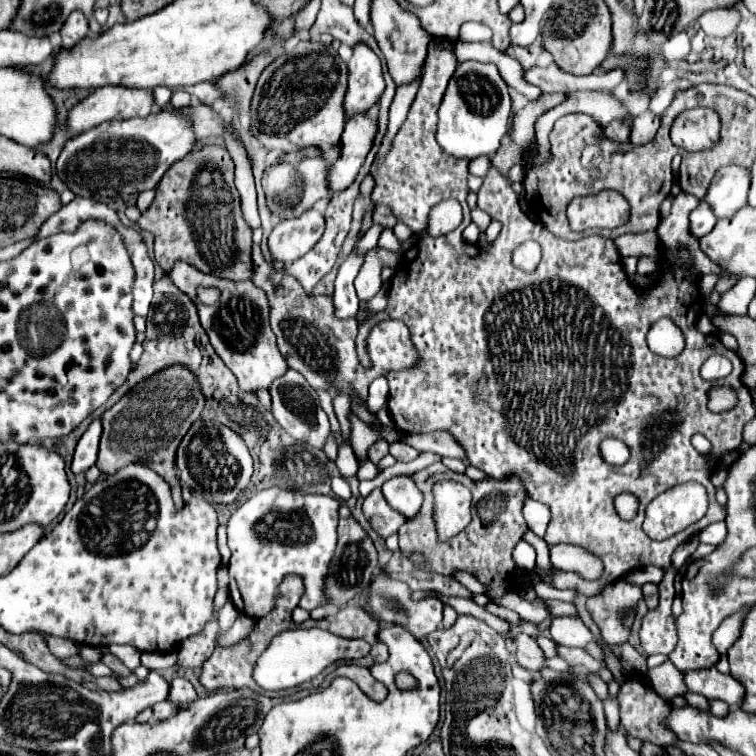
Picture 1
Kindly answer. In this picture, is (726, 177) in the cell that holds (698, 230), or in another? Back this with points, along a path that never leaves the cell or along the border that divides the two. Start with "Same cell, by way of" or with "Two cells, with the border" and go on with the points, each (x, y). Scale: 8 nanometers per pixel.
Two cells, with the border (702, 201), (705, 201), (712, 208), (713, 214), (716, 216), (716, 219), (718, 221)

